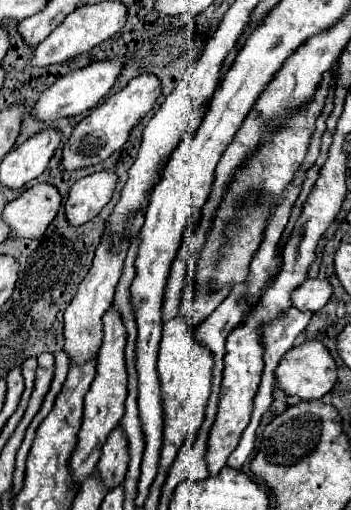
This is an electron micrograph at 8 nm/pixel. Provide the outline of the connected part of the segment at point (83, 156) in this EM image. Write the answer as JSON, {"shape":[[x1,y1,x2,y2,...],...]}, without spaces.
{"shape":[[142,73,142,75,134,77,124,89,120,89,118,93,108,97,86,119,82,119,76,125,76,129,72,131,68,143,64,145,64,153,62,153,64,169,74,171,74,169,96,165,96,163,102,163,104,159,108,159,114,151,118,151,128,141,130,131,154,107,160,93,162,93,160,79,154,73]]}

